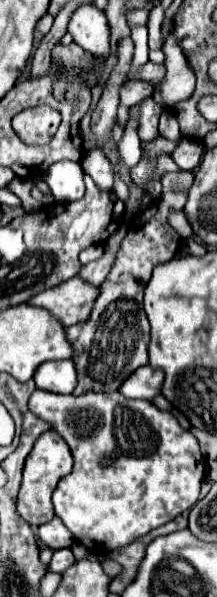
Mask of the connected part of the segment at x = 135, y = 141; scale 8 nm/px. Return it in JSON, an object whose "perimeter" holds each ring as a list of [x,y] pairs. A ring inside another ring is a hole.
{"perimeter":[[[132,123],[126,125],[126,131],[118,145],[118,151],[120,151],[120,157],[124,159],[124,163],[128,165],[128,169],[140,161],[142,147],[140,147],[140,139],[136,135],[136,125],[132,125]]]}

